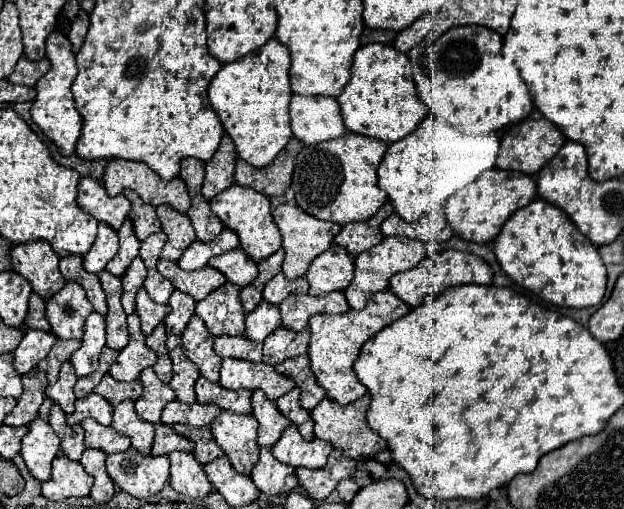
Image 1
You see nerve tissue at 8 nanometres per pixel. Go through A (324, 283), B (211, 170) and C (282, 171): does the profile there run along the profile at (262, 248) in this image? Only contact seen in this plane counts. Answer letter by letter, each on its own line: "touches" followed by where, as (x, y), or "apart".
A: apart
B: touches (222, 191)
C: touches (253, 189)

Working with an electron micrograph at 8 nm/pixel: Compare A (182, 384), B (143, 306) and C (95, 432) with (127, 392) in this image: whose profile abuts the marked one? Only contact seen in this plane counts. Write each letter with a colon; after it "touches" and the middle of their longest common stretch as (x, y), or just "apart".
A: apart
B: apart
C: apart

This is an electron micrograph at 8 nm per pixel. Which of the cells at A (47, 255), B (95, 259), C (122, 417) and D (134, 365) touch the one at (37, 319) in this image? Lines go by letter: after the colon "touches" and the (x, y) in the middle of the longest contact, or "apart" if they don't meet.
A: touches (39, 296)
B: apart
C: apart
D: apart

